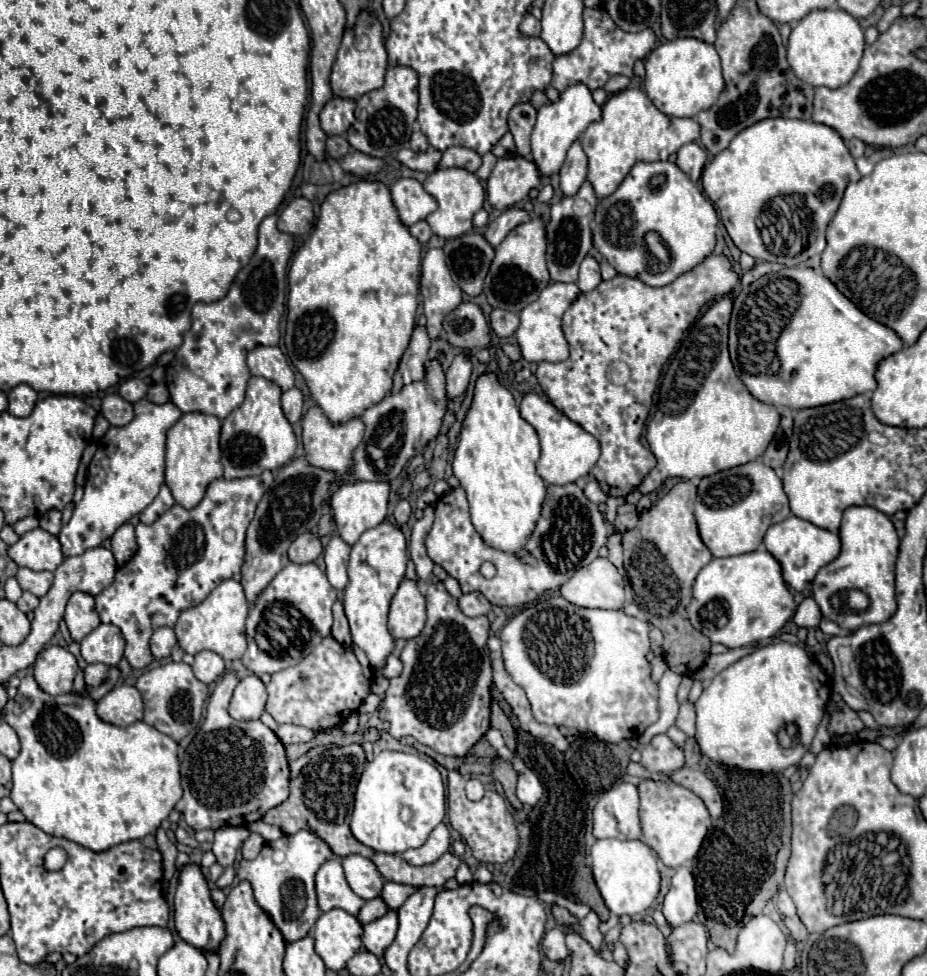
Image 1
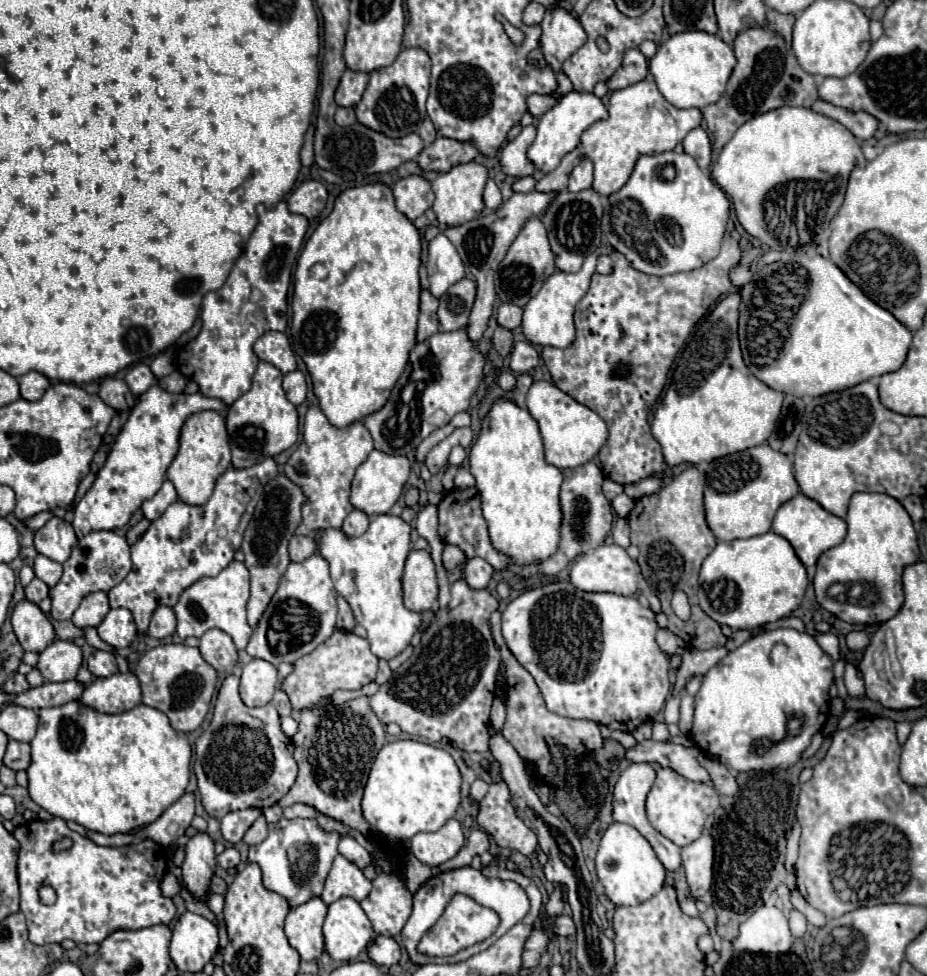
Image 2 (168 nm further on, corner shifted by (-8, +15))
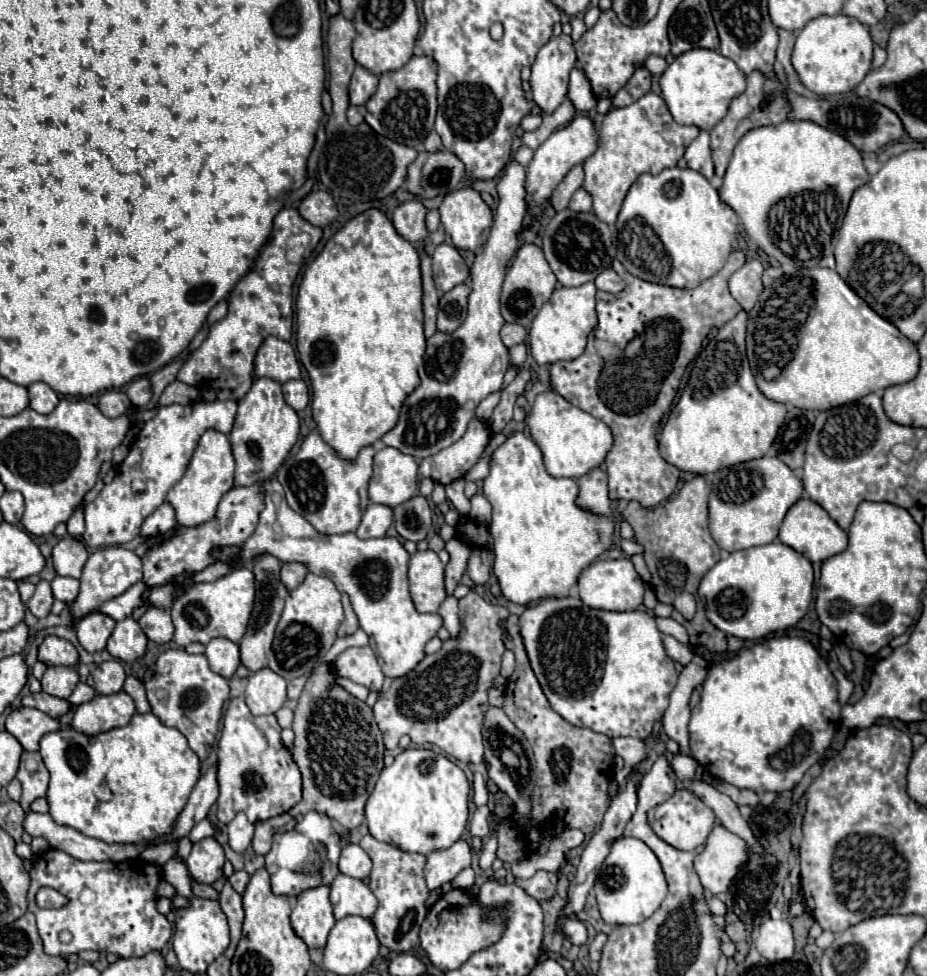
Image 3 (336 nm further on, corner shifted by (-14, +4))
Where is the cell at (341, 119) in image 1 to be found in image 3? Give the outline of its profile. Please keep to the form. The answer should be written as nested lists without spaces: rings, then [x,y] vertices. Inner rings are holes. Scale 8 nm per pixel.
[[[356,66],[350,82],[350,104],[364,106],[368,98],[376,92],[376,88],[378,88],[378,78],[366,72],[362,66]]]

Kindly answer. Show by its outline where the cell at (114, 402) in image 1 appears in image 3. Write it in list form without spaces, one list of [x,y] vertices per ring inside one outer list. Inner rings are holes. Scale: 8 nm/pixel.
[[[120,390],[104,392],[104,394],[100,396],[100,400],[98,400],[100,412],[102,412],[104,416],[108,416],[108,418],[118,418],[118,416],[126,414],[130,406],[132,406],[132,404],[130,404],[128,396],[126,396],[124,392],[120,392]]]

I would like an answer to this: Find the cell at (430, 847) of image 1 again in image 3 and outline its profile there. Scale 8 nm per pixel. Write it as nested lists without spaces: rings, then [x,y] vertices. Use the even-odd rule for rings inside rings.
[[[456,840],[450,848],[434,850],[426,858],[426,868],[424,868],[428,890],[436,890],[442,884],[450,882],[460,870],[468,868],[470,864],[472,864],[472,852],[466,840]]]

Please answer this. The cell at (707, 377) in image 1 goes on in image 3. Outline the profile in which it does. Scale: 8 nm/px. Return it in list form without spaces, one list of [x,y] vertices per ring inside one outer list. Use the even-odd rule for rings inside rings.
[[[740,310],[698,354],[688,384],[660,432],[660,456],[678,470],[710,474],[762,458],[786,418],[786,406],[768,400],[756,386],[746,360],[746,312]]]

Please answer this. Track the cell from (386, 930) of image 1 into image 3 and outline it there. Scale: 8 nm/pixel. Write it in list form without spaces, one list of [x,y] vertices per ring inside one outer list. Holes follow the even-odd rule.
[[[364,836],[360,840],[360,848],[372,858],[372,874],[370,874],[370,890],[378,898],[378,910],[372,916],[372,924],[376,928],[378,940],[382,946],[394,952],[408,952],[418,946],[418,928],[426,918],[426,896],[428,888],[424,882],[424,862],[426,856],[404,852],[386,842],[378,842],[372,836]]]

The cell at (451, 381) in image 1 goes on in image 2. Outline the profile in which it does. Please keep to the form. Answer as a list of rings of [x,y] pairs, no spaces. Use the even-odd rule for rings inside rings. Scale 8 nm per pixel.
[[[530,191],[530,193],[512,193],[512,197],[494,213],[484,215],[484,217],[476,217],[460,227],[448,227],[444,231],[444,235],[454,243],[456,251],[460,253],[460,259],[466,267],[470,267],[478,291],[476,291],[476,301],[470,313],[470,321],[468,321],[468,335],[474,341],[482,339],[482,333],[488,325],[488,319],[492,315],[492,305],[494,305],[494,273],[496,267],[500,265],[500,261],[504,259],[508,247],[512,245],[512,241],[516,239],[516,235],[520,233],[520,229],[524,227],[524,223],[532,217],[540,217],[546,207],[556,199],[556,193],[544,193],[544,191]]]

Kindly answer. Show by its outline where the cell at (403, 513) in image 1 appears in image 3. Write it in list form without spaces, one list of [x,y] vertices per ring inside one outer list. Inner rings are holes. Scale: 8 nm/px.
[[[414,496],[394,508],[394,520],[402,538],[418,542],[424,540],[432,528],[432,510],[424,496]]]

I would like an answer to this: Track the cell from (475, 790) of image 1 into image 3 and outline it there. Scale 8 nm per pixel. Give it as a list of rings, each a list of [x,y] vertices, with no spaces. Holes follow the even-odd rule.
[[[480,806],[480,808],[474,812],[474,816],[472,816],[472,820],[470,820],[470,834],[472,834],[472,836],[480,836],[480,838],[488,836],[488,832],[490,832],[488,816],[490,816],[488,806]]]

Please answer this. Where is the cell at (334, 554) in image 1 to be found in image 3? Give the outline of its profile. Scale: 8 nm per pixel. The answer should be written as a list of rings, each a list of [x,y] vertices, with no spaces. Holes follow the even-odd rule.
[[[370,504],[362,516],[362,522],[356,530],[358,538],[380,538],[392,524],[392,510],[380,504]]]

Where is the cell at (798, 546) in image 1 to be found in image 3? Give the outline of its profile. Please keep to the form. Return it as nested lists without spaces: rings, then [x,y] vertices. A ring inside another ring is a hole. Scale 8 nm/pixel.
[[[800,498],[788,510],[788,514],[780,526],[780,542],[794,548],[802,556],[806,556],[810,562],[824,562],[826,558],[840,554],[848,548],[848,534],[826,514],[826,510],[822,506],[818,506],[810,498]]]

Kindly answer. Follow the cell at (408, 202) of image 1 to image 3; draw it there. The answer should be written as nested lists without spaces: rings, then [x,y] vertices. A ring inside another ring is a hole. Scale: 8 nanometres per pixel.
[[[406,200],[394,210],[392,222],[400,236],[404,236],[410,242],[420,242],[428,236],[426,214],[428,208],[420,200]]]

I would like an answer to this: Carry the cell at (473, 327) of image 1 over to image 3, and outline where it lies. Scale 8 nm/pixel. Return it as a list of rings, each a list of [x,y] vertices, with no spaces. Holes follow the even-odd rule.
[[[458,284],[456,288],[440,296],[440,308],[438,308],[438,330],[440,332],[454,332],[466,320],[468,294],[470,294],[470,286]]]

